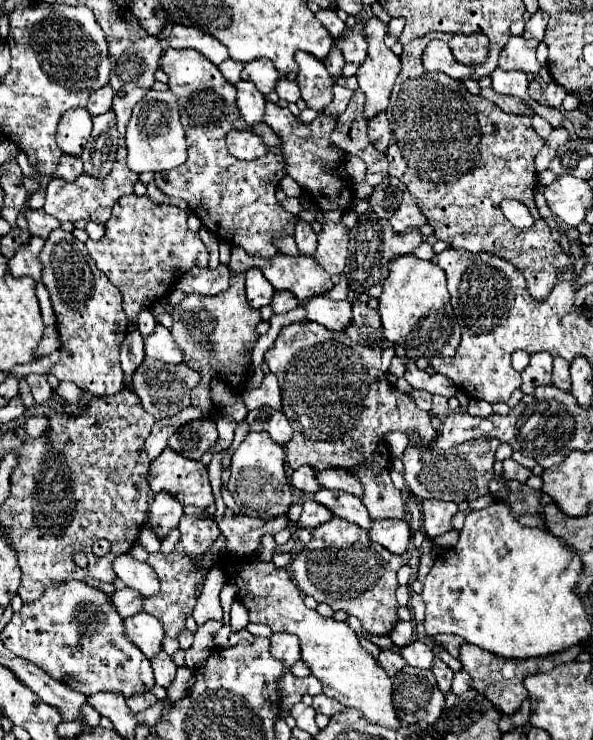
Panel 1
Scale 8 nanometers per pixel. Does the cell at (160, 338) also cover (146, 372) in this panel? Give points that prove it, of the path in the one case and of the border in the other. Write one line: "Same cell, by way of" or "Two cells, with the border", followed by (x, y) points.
Two cells, with the border (145, 356), (149, 356), (150, 358), (156, 360), (161, 360), (161, 362), (165, 363), (183, 363)

